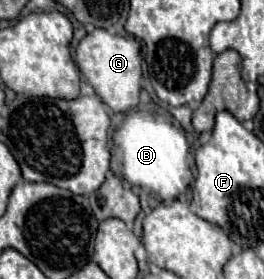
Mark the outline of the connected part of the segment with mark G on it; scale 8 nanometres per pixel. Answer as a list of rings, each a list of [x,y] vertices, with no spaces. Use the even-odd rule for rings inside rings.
[[[95,28],[77,44],[75,60],[97,96],[111,106],[113,112],[127,112],[131,106],[137,106],[141,90],[141,44],[133,36],[117,36]]]

